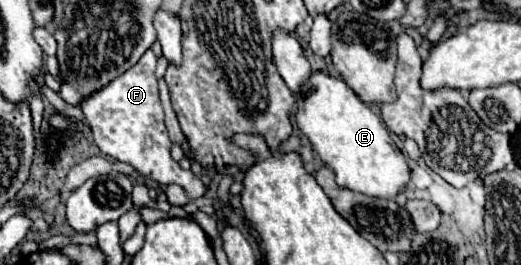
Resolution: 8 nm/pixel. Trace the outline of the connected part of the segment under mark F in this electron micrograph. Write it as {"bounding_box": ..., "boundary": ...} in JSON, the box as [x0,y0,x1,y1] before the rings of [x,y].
{"bounding_box":[83,50,205,198],"boundary":[[[147,50],[133,68],[129,68],[123,76],[107,84],[107,88],[95,92],[91,100],[85,100],[83,114],[93,130],[95,144],[103,154],[117,158],[119,162],[131,164],[139,174],[155,180],[157,184],[163,186],[179,184],[187,190],[189,198],[199,198],[205,194],[205,184],[197,176],[193,176],[191,170],[183,170],[171,158],[173,142],[169,140],[163,122],[163,108],[157,92],[155,64],[157,64],[157,56],[153,54],[153,50]]]}

